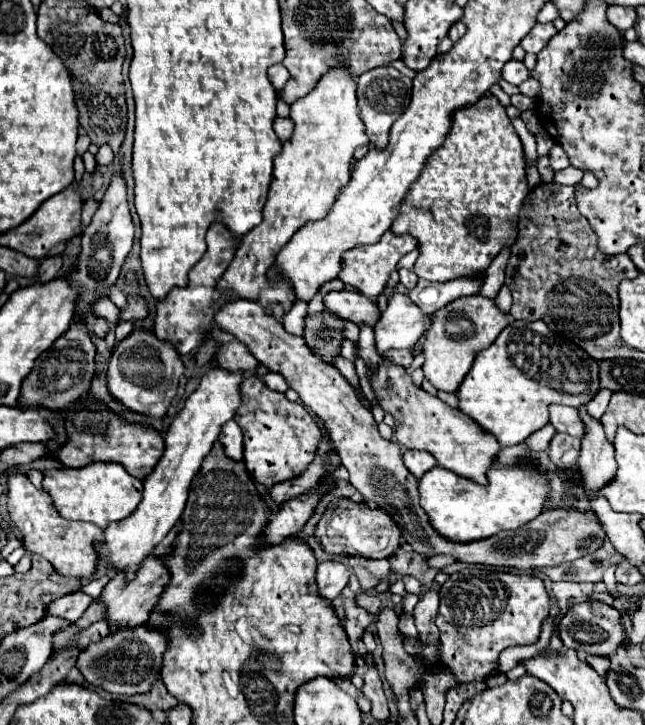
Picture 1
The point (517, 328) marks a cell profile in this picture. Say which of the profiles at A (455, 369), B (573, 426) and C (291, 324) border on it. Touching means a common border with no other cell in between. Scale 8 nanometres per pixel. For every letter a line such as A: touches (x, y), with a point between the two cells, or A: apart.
A: touches (478, 352)
B: touches (557, 403)
C: apart

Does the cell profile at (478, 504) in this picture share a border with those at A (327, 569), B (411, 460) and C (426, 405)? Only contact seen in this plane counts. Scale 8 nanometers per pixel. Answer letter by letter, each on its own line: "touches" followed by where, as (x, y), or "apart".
A: apart
B: touches (427, 470)
C: touches (466, 476)

